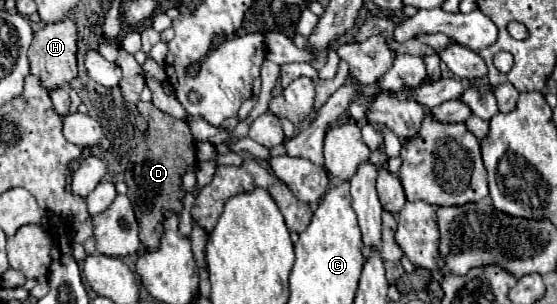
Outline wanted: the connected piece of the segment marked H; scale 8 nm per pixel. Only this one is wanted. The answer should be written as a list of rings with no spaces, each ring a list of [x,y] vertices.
[[[64,17],[62,21],[48,23],[34,33],[34,41],[28,51],[30,73],[38,75],[44,87],[56,89],[62,83],[70,83],[76,77],[76,25],[72,19]]]

